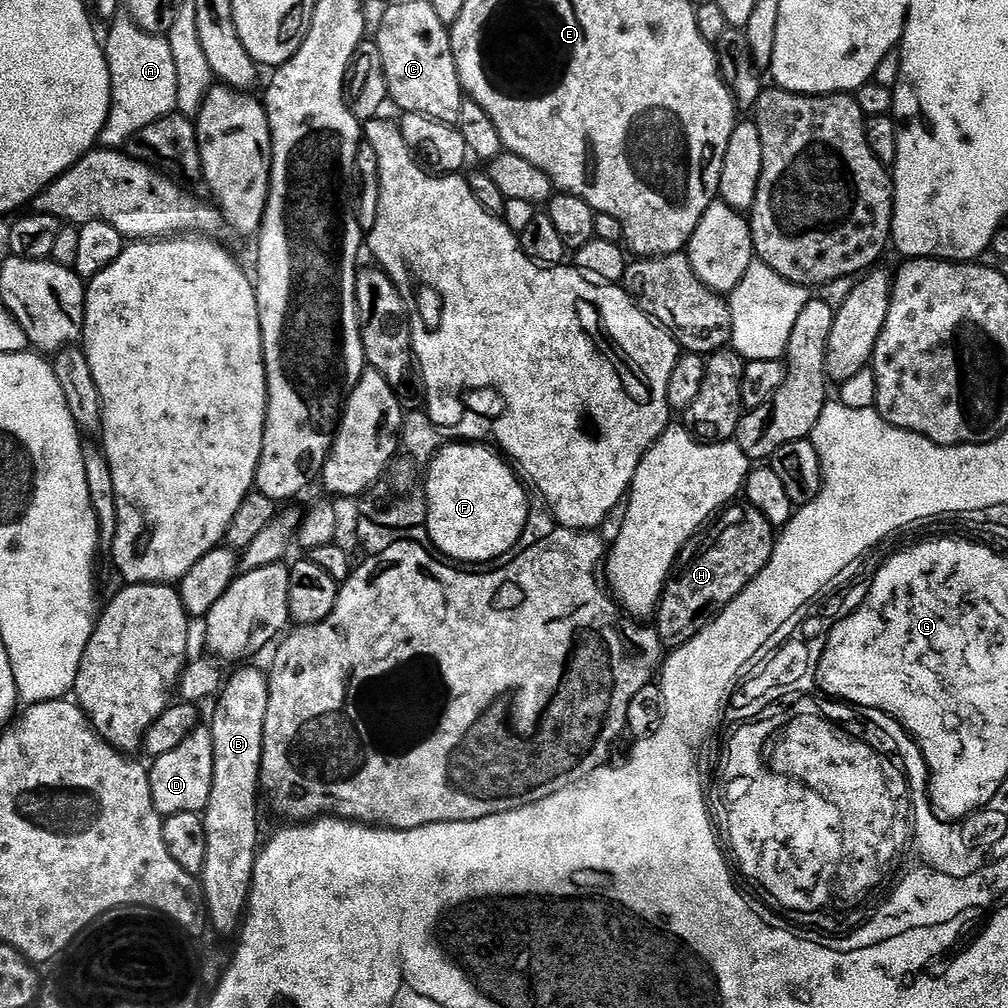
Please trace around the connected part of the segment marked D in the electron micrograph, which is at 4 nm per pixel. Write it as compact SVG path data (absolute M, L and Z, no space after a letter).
M197 726L193 732L186 734L174 750L166 750L166 754L155 757L148 768L150 794L154 798L154 806L160 811L161 817L167 818L183 812L203 813L204 807L210 802L210 790L214 786L214 738L211 727Z

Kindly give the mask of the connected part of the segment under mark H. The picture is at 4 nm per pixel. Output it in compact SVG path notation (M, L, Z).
M747 502L729 503L707 527L697 532L676 559L676 566L672 570L672 575L668 577L668 582L664 586L664 595L661 596L656 609L658 622L655 621L654 627L665 647L680 647L685 644L691 637L696 636L717 612L734 598L738 598L744 587L770 562L773 543L772 523L753 504Z

